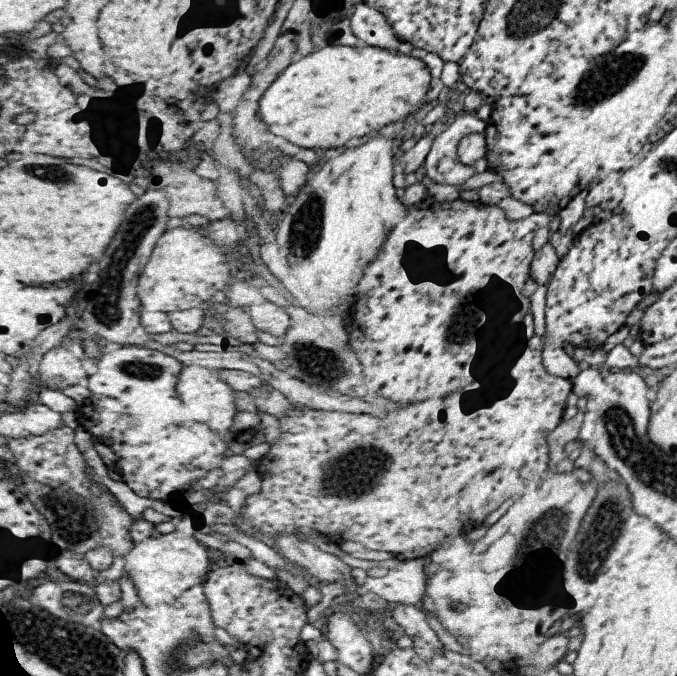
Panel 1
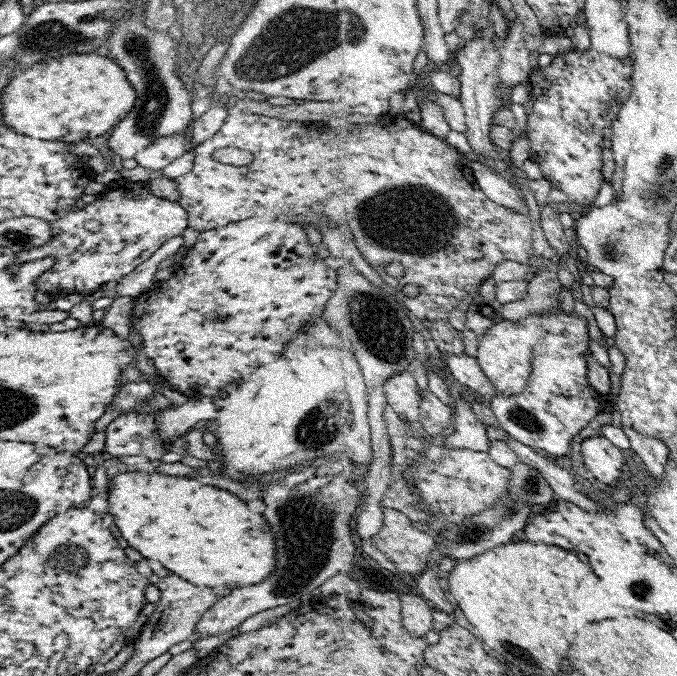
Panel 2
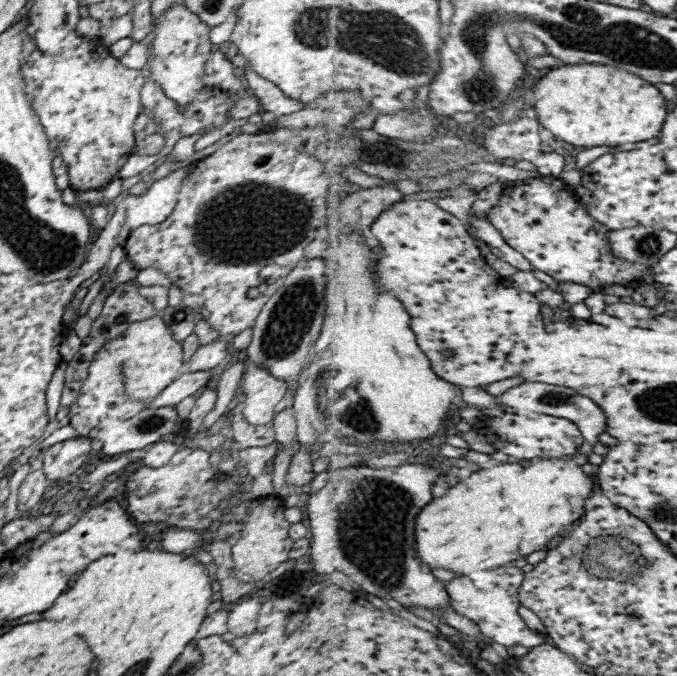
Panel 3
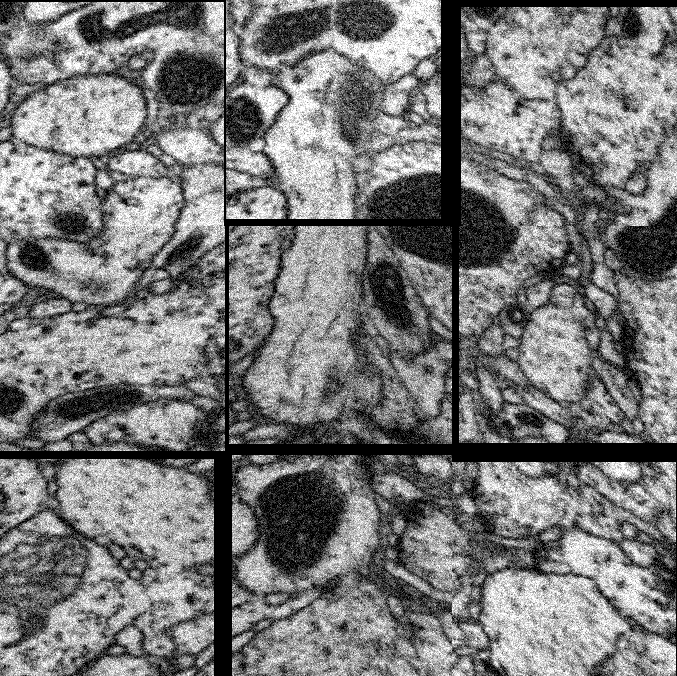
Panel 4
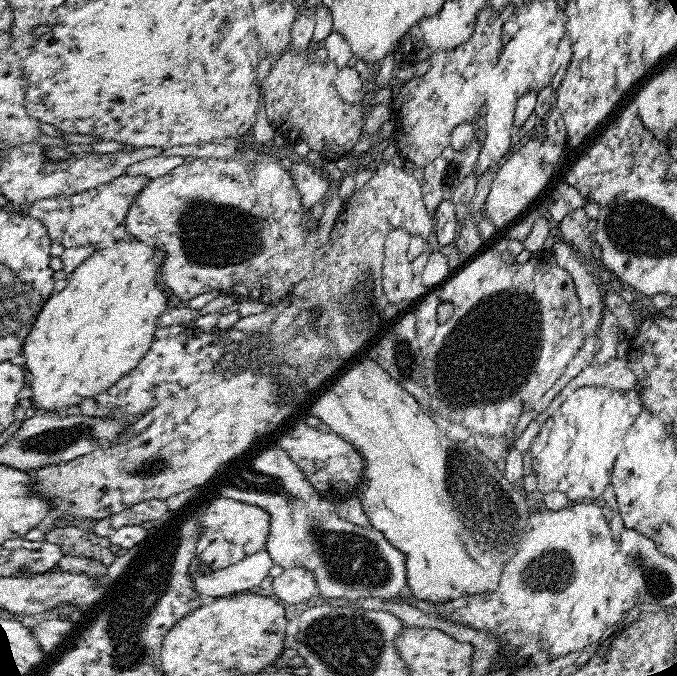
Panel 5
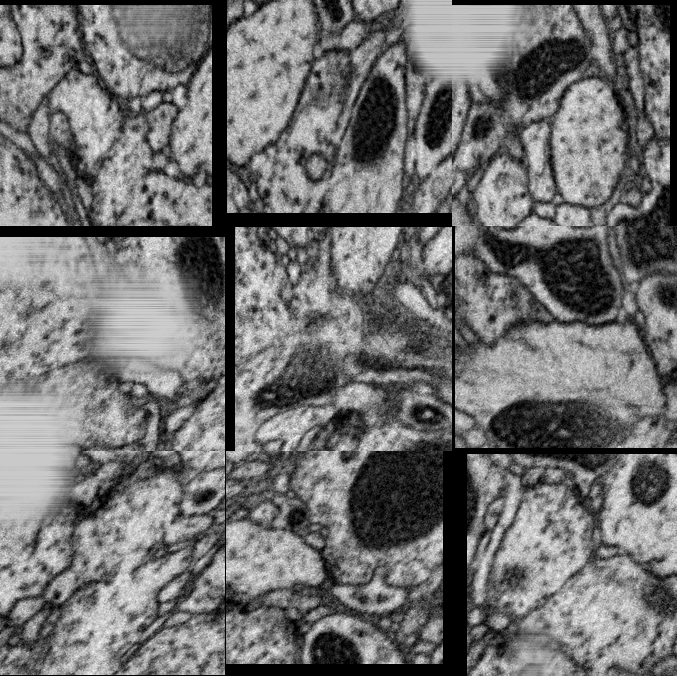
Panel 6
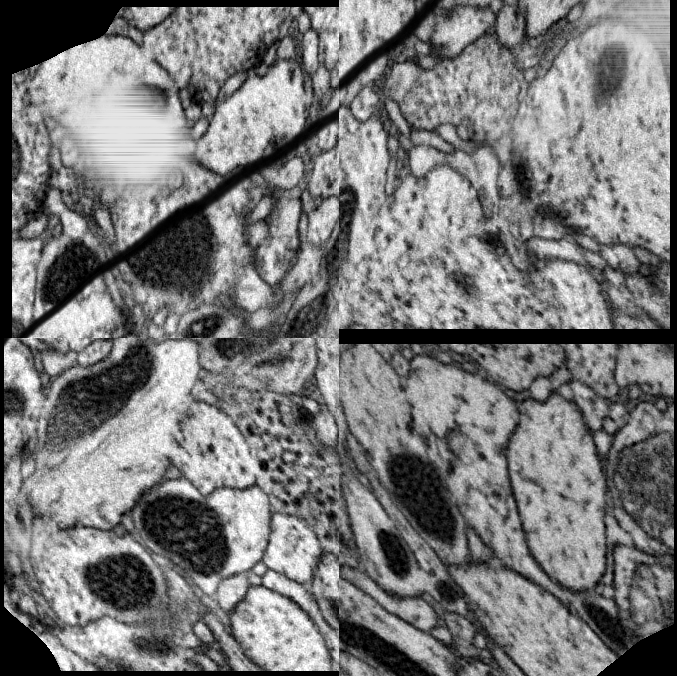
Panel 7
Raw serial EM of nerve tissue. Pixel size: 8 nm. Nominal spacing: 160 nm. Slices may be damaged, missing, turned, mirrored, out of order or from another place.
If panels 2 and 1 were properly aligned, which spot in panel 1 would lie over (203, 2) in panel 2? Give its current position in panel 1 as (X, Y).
(632, 550)

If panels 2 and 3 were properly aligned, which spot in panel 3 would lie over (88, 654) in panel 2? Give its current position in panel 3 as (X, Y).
(588, 654)

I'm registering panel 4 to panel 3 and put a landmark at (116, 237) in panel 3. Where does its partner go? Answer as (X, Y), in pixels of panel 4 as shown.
(567, 229)

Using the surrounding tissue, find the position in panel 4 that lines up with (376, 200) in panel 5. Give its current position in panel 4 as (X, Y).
(445, 438)

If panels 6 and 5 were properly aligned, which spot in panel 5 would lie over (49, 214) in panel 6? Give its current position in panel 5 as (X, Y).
(129, 127)

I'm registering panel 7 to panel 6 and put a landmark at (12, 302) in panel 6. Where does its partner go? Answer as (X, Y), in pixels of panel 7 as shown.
(604, 146)

